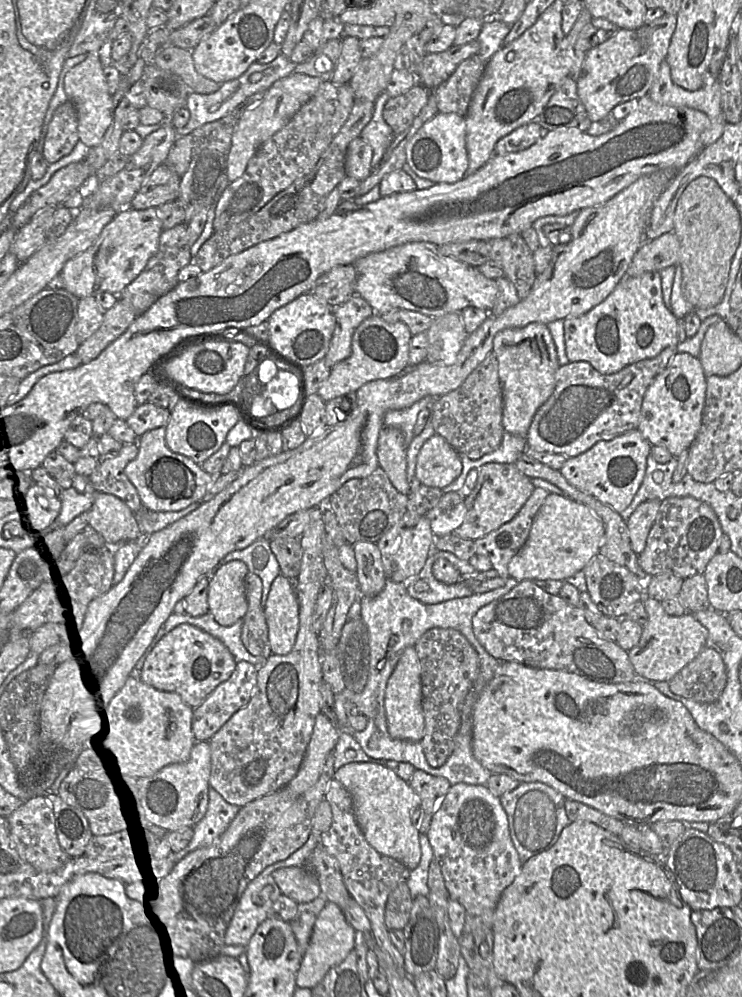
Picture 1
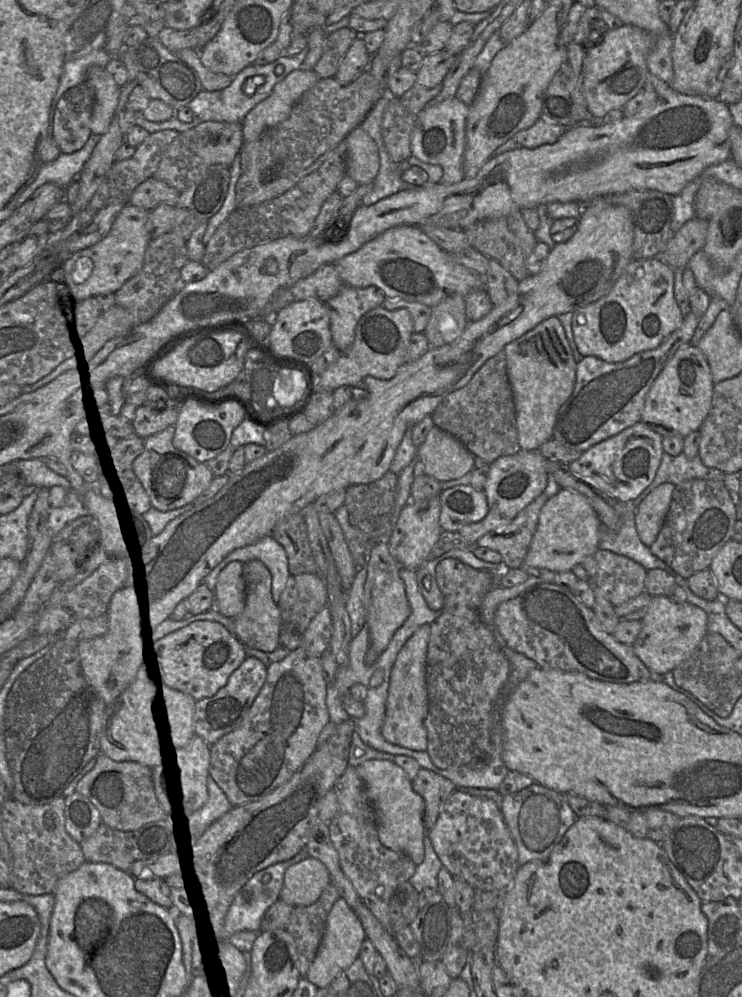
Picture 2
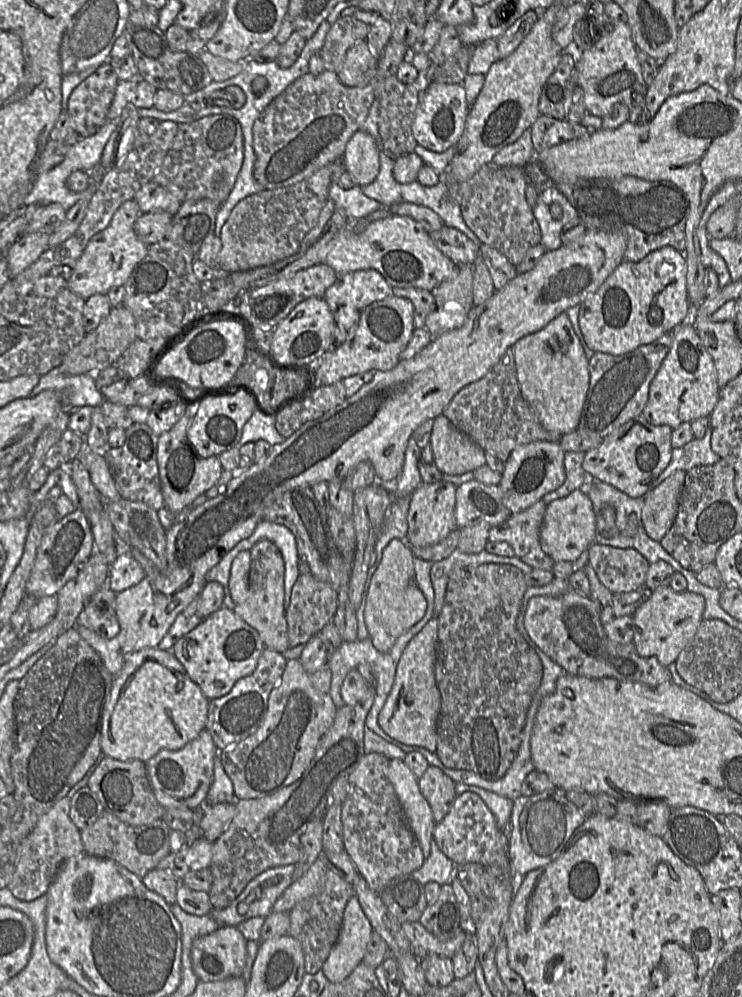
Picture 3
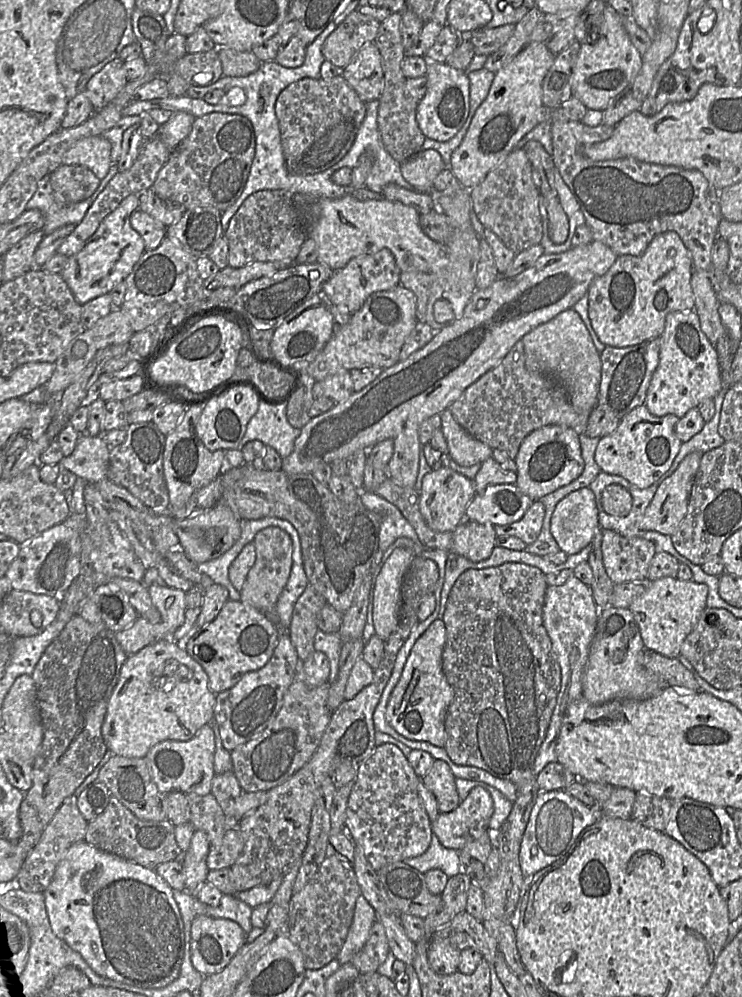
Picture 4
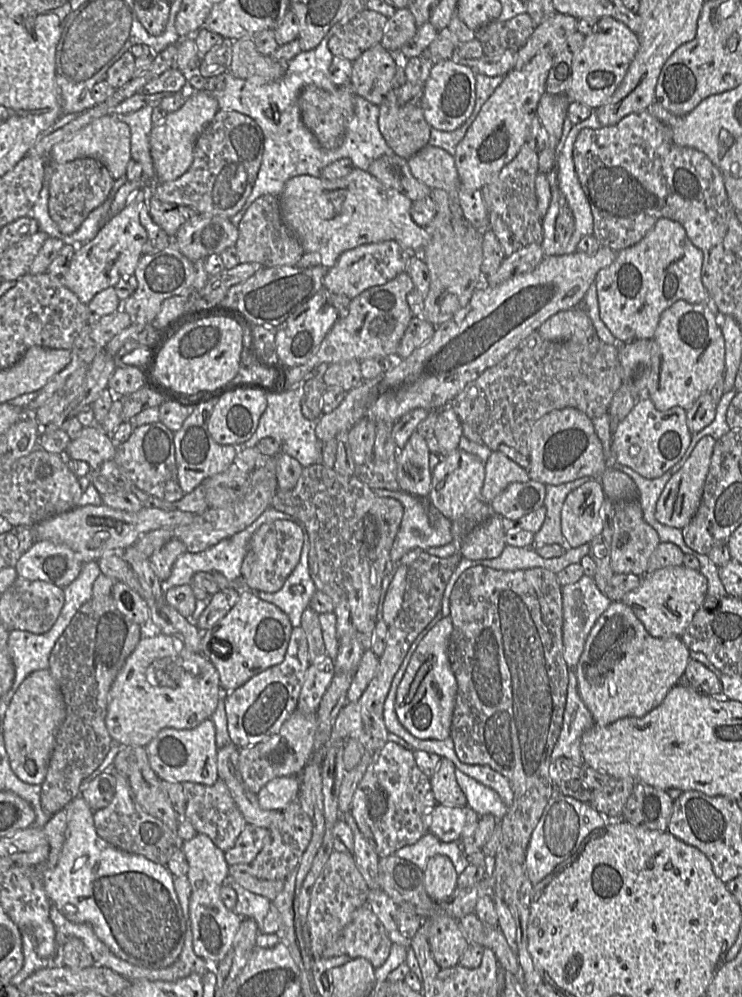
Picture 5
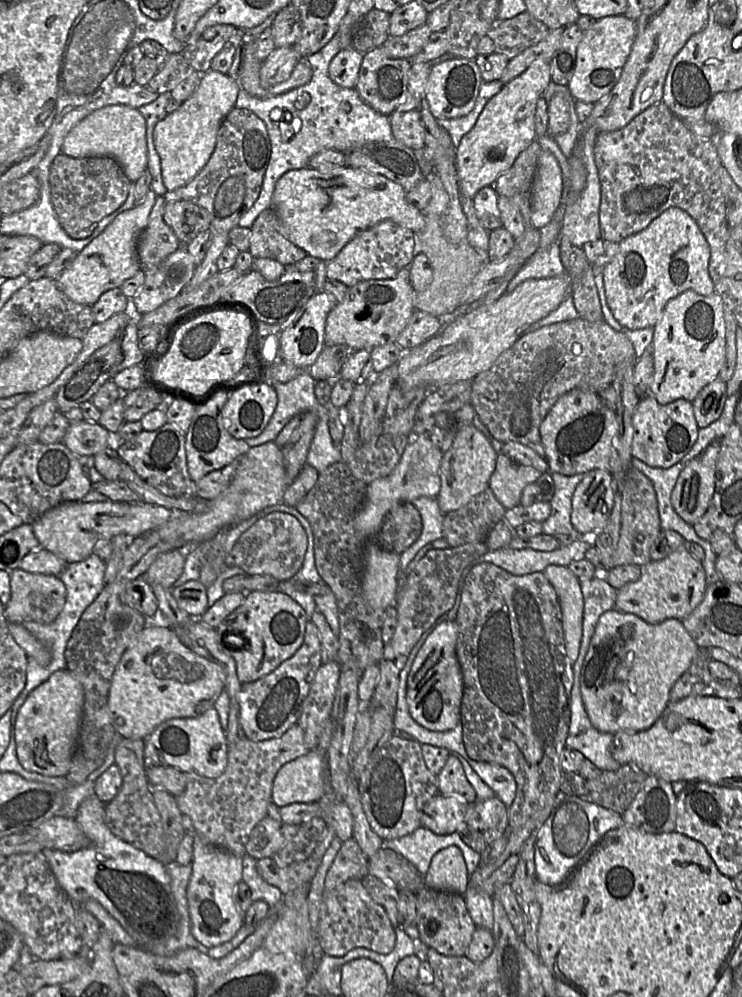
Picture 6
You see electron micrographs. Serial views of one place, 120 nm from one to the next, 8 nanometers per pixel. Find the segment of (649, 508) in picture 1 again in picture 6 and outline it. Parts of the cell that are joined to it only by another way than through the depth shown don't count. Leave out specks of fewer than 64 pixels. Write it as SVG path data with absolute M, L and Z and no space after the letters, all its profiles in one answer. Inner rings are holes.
M720 440L712 441L684 466L672 491L673 509L690 525L704 515L712 499L719 451Z

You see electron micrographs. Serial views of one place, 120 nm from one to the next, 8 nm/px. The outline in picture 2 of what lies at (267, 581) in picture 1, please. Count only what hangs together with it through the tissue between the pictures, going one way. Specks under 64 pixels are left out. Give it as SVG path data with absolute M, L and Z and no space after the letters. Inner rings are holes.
M271 534L253 544L233 550L209 572L203 582L214 590L219 573L234 560L243 563L250 560L260 560L263 562L271 573L271 593L273 599L275 602L279 600L279 596L284 590L291 574L288 569L288 559L284 548Z

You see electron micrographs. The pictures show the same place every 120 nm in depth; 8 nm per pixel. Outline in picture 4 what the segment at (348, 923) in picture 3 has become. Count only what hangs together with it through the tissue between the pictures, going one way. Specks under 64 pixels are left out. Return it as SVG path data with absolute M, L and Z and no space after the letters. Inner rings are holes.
M360 895L355 903L352 922L346 938L335 958L340 966L351 963L353 956L366 943L375 921L377 921L377 915L373 907Z

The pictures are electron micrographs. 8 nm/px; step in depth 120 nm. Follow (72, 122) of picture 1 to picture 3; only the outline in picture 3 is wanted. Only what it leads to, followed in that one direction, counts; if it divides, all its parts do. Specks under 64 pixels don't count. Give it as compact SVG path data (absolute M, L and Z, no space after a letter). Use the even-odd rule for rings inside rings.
M105 62L71 92L67 102L67 113L74 122L75 132L81 138L94 135L107 122L107 112L113 101L118 81L113 67L109 62Z

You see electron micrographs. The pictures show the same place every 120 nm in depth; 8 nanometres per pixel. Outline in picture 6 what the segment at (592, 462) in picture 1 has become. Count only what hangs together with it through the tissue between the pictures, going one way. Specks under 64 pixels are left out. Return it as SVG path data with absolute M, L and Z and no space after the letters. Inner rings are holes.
M651 394L641 398L635 409L632 424L632 456L654 468L666 469L678 463L693 447L699 431L692 402L678 399L661 405Z

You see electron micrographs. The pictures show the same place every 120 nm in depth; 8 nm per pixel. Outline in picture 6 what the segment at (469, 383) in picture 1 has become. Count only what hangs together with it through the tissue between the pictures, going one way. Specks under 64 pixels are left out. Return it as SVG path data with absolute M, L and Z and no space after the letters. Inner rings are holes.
M577 318L525 333L490 368L472 379L470 404L475 411L472 424L498 443L499 452L503 443L518 442L544 457L539 427L558 399L575 388L599 393L611 385L616 365L635 364L636 359L633 345L626 335L613 330L605 321L589 322Z

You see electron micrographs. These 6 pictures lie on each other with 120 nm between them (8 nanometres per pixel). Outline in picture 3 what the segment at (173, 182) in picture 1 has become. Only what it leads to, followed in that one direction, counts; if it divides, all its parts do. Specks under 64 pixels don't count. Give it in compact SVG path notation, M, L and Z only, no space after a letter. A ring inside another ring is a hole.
M153 180L144 184L133 198L141 212L163 210L174 216L181 206L181 201L166 188Z

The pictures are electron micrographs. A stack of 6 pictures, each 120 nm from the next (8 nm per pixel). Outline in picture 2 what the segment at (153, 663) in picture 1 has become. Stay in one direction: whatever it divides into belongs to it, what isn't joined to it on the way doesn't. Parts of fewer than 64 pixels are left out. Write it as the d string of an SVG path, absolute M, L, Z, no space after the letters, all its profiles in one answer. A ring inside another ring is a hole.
M198 620L169 636L158 653L157 664L177 688L198 701L214 696L246 658L244 644L222 624Z

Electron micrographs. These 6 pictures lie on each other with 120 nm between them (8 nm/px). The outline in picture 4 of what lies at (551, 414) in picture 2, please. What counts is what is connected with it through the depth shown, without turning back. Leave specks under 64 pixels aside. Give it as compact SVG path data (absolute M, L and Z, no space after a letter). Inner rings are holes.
M568 309L550 321L541 324L522 337L525 367L528 371L550 377L567 393L574 409L579 413L591 413L597 404L601 379L600 352L580 315Z

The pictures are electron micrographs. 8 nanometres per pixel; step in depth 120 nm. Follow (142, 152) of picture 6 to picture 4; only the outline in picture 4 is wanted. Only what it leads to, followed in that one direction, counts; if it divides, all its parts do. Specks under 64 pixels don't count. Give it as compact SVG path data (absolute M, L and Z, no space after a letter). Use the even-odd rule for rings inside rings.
M102 135L89 136L77 141L62 157L62 164L81 165L103 179L111 165L111 143Z

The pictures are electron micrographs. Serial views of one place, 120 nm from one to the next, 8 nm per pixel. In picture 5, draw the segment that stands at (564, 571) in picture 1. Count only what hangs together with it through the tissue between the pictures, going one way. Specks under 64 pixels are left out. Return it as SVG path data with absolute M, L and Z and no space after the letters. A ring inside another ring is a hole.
M594 479L567 495L561 509L561 532L568 548L588 544L603 531L605 500L602 484Z

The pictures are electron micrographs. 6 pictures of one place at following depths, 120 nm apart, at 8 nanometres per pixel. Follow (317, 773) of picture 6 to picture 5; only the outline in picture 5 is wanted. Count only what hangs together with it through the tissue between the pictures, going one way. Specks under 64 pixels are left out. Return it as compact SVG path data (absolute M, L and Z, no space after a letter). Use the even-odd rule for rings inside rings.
M298 775L274 778L257 794L260 807L264 810L283 811L292 801L298 799L300 785Z

